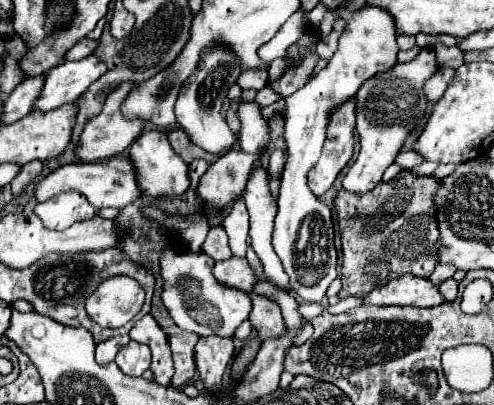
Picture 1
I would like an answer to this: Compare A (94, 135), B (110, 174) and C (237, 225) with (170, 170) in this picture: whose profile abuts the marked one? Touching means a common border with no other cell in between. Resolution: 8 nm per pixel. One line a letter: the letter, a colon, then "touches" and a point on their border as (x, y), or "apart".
A: touches (135, 140)
B: touches (135, 172)
C: apart

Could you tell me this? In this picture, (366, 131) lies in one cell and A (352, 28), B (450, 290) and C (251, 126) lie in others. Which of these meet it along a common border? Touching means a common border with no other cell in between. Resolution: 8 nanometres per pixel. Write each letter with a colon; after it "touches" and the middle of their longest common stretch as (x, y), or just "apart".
A: touches (372, 77)
B: apart
C: apart

